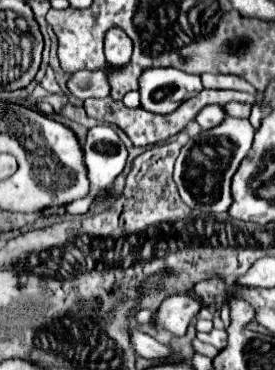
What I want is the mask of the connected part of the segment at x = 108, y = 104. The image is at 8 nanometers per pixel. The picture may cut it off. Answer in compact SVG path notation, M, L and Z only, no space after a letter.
M202 90L198 96L190 98L188 102L184 102L176 112L168 114L168 116L156 116L152 112L146 112L144 108L126 108L122 102L116 102L112 100L110 96L108 98L88 98L84 100L84 110L90 118L98 120L98 122L106 122L106 124L114 124L118 128L122 128L126 132L126 136L132 140L134 146L150 146L150 144L158 144L162 140L168 140L170 136L178 134L182 128L186 128L188 122L192 122L196 118L196 114L208 106L208 104L228 104L228 102L248 102L248 104L254 104L254 96L246 94L246 92L238 92L238 90Z

